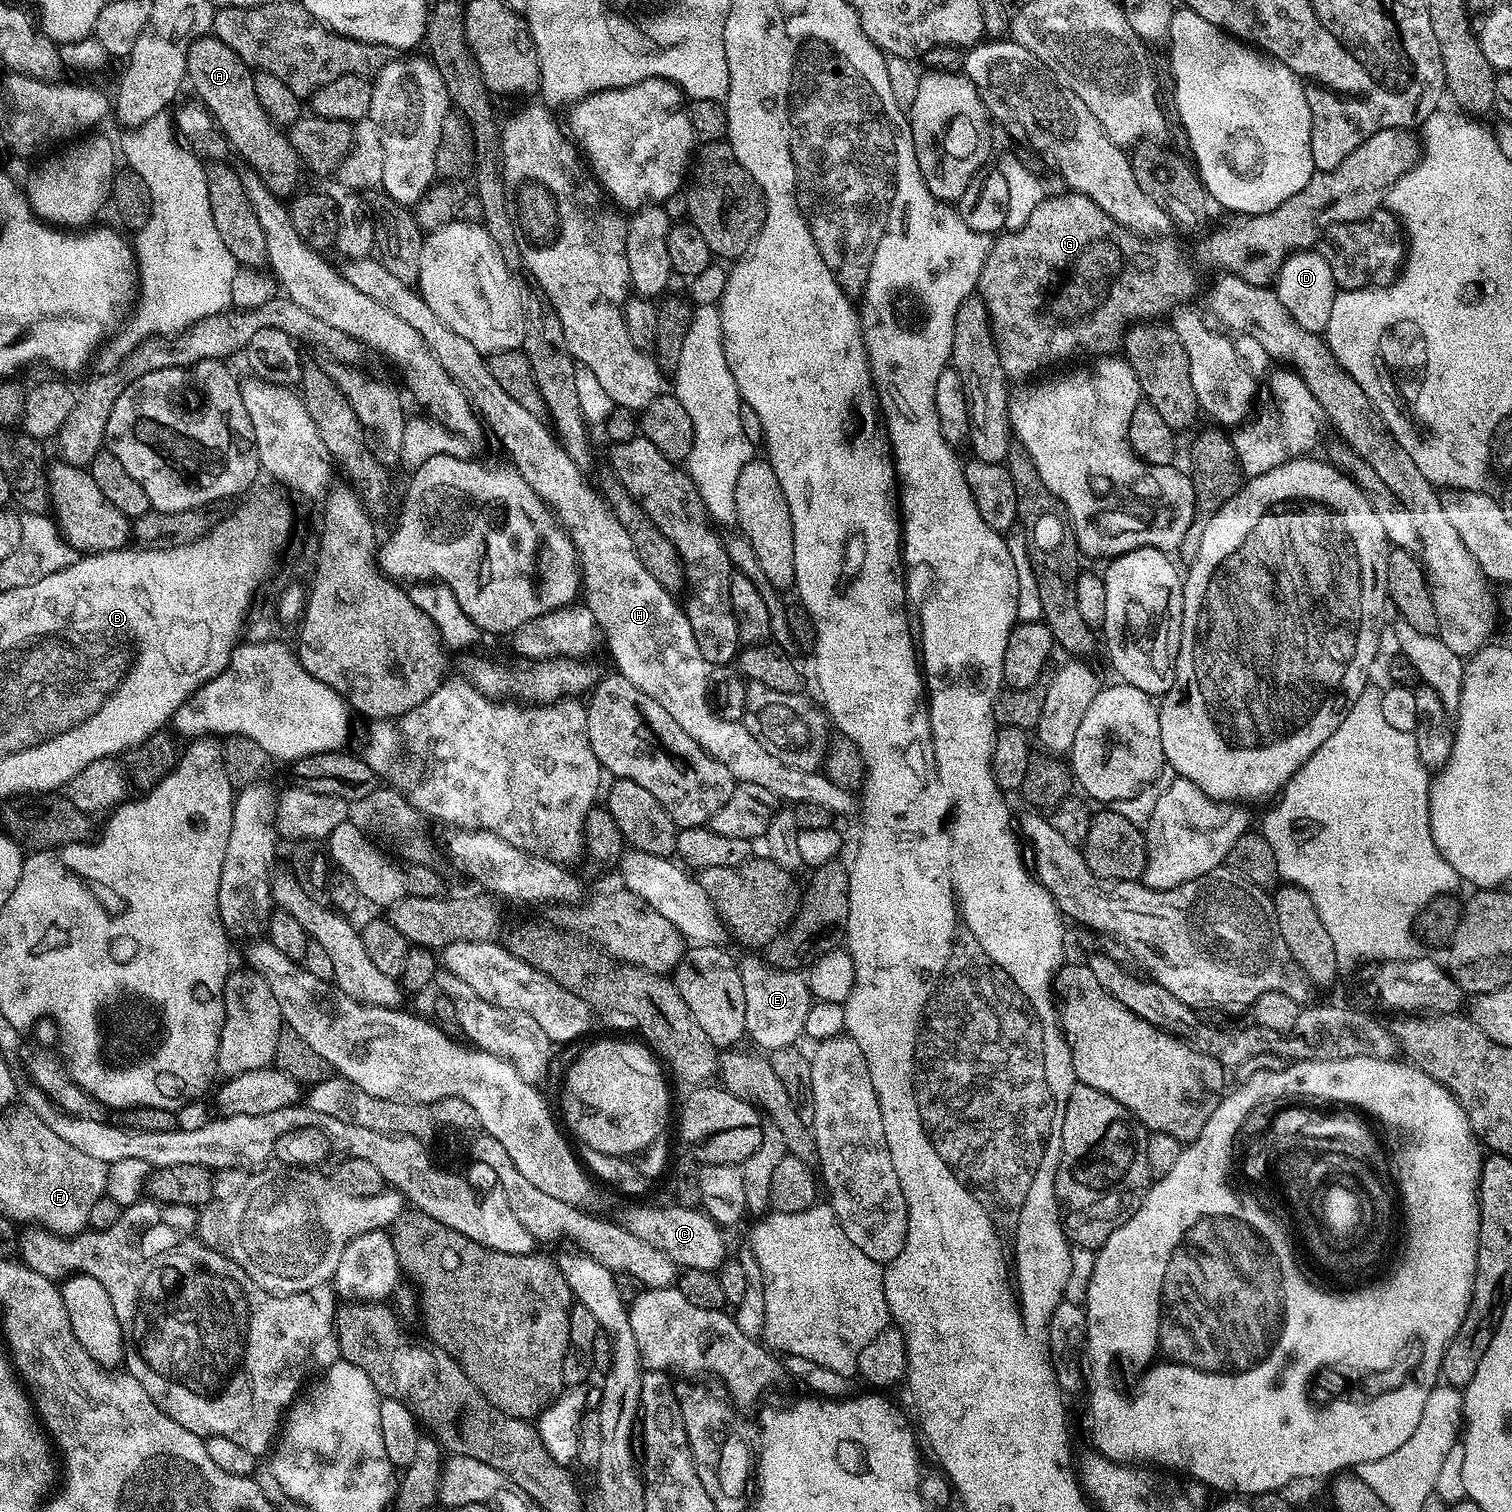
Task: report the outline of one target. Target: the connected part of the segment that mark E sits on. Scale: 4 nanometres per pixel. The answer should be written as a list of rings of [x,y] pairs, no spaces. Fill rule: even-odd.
[[[748,954],[745,960],[739,961],[740,977],[742,978],[742,994],[746,994],[746,1026],[744,1027],[747,1039],[753,1040],[760,1048],[771,1050],[787,1048],[797,1043],[796,1039],[802,1036],[807,1012],[813,1006],[812,993],[808,991],[808,981],[799,971],[787,968],[776,968],[763,955]]]

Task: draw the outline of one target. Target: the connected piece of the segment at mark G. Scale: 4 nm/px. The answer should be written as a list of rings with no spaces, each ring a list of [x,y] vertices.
[[[1064,190],[1061,196],[1045,195],[1042,203],[1034,210],[1034,214],[1030,214],[1026,226],[1005,231],[999,239],[993,243],[992,249],[988,251],[988,257],[976,282],[976,292],[978,299],[988,311],[988,321],[992,324],[992,338],[996,343],[998,358],[1004,375],[1009,381],[1024,380],[1027,376],[1034,375],[1039,368],[1048,368],[1051,364],[1060,364],[1063,360],[1070,359],[1071,356],[1082,355],[1083,352],[1092,356],[1091,358],[1100,358],[1105,354],[1115,353],[1112,351],[1123,342],[1124,336],[1126,340],[1126,333],[1133,322],[1155,321],[1157,318],[1163,317],[1160,316],[1163,312],[1169,311],[1168,313],[1171,313],[1177,306],[1187,305],[1184,303],[1196,292],[1196,276],[1192,273],[1191,266],[1184,261],[1184,256],[1174,241],[1145,238],[1141,233],[1133,232],[1132,229],[1119,224],[1114,218],[1110,218],[1110,214],[1106,214],[1106,210],[1102,210],[1102,206],[1098,206],[1089,196],[1084,196],[1080,192]]]

